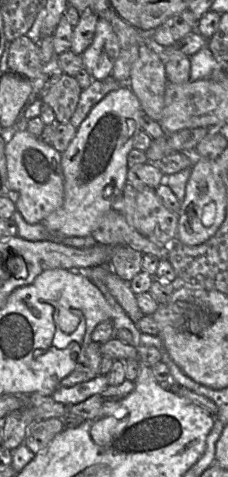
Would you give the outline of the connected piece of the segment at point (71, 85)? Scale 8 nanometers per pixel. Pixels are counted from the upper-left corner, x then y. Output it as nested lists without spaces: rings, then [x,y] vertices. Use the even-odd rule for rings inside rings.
[[[64,74],[43,95],[41,101],[54,111],[59,123],[69,122],[74,114],[82,89],[74,76]]]

